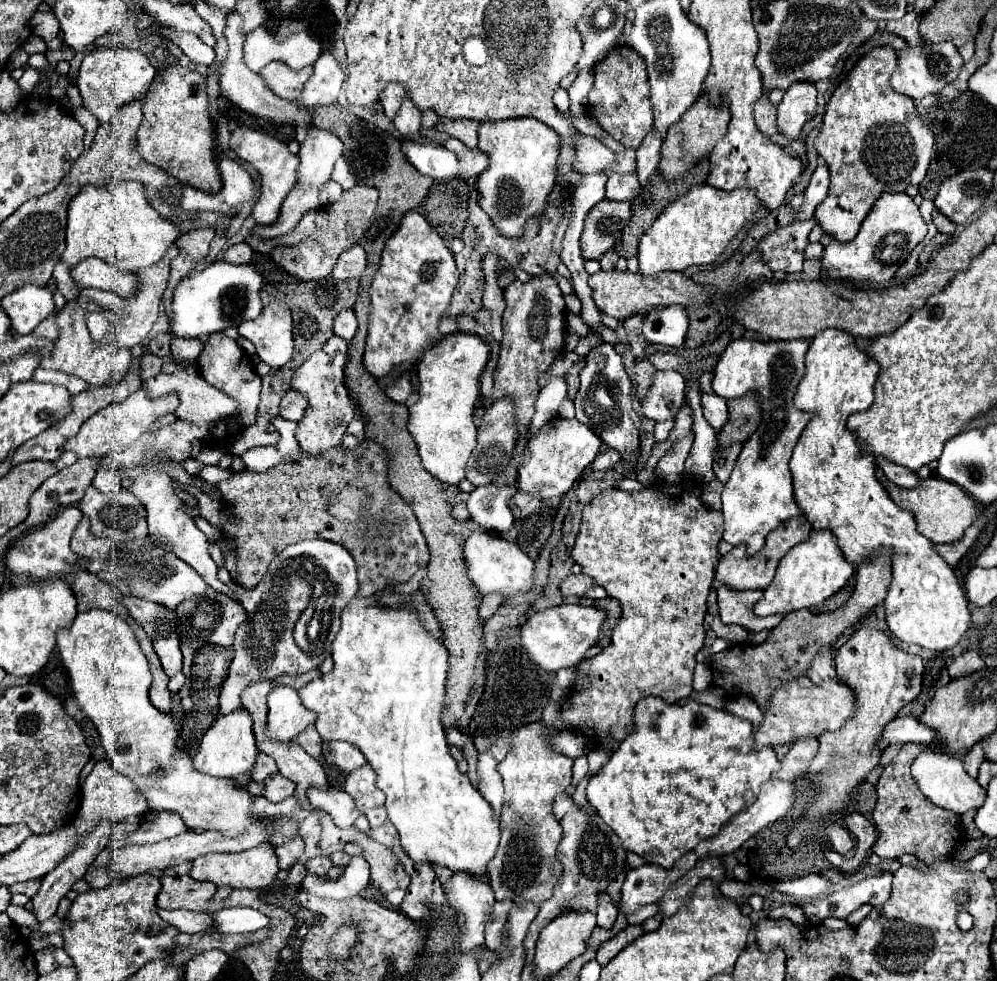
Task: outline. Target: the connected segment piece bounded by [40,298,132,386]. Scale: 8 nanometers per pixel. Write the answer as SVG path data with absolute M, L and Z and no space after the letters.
M80 298L74 302L68 302L58 314L56 314L56 324L58 324L58 338L54 342L54 350L48 358L44 358L40 362L40 366L44 368L52 368L52 370L62 370L66 374L78 376L82 380L86 380L88 384L94 386L110 386L110 384L118 384L124 374L128 372L130 360L132 360L132 352L130 348L122 348L116 340L114 332L108 332L106 338L100 344L94 344L90 338L90 332L86 328L86 314L88 312L110 312L110 308L100 306L88 298Z

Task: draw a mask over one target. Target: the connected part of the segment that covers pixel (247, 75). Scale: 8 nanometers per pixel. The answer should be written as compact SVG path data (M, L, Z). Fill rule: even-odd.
M230 12L226 16L226 30L224 30L224 36L226 36L227 42L227 56L224 60L224 72L220 76L220 92L230 100L234 102L236 106L240 106L242 110L254 114L254 116L260 116L260 118L268 118L268 120L274 120L274 122L284 122L284 124L298 124L304 122L306 124L306 130L310 132L314 128L312 124L312 118L310 116L304 116L302 112L302 106L298 102L292 102L292 100L284 100L280 96L276 96L268 86L266 82L262 80L260 74L252 72L246 62L244 62L244 56L242 56L242 46L244 46L244 32L242 32L242 16L238 12Z

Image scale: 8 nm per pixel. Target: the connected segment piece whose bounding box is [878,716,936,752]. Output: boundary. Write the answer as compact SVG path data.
M906 716L906 718L896 718L884 726L882 738L878 740L878 750L884 752L892 744L906 744L906 742L930 744L934 740L936 740L936 734L932 728L920 724L918 718L914 716Z

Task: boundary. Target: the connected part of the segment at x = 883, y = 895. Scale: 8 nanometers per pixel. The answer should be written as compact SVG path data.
M882 872L872 878L864 878L852 886L846 886L842 890L836 890L824 898L820 898L816 904L804 904L804 914L806 916L816 916L820 920L834 916L834 918L848 918L858 906L862 904L872 904L872 906L882 906L890 898L890 884L892 884L892 874Z

